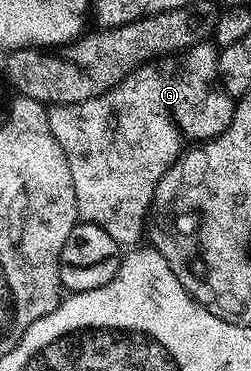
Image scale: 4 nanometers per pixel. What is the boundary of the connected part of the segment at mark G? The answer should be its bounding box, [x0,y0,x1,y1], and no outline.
[48,44,234,247]

